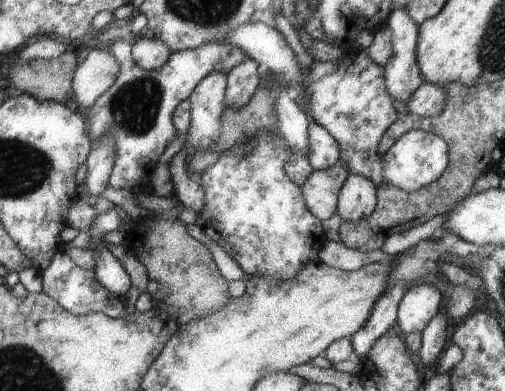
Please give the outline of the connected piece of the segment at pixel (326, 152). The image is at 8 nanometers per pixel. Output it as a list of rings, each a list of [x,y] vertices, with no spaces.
[[[314,120],[308,128],[308,149],[306,157],[315,170],[332,167],[339,160],[339,147],[335,139]]]

